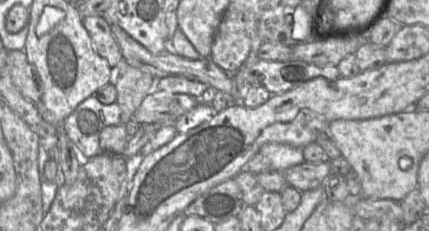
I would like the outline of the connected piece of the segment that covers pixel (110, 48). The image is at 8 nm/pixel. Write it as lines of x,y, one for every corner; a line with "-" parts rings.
102,16
83,17
83,25
95,51
108,61
112,69
123,61
121,50
111,31
111,25

